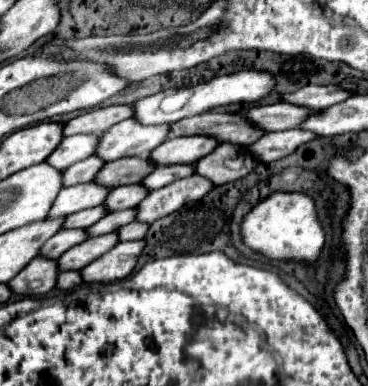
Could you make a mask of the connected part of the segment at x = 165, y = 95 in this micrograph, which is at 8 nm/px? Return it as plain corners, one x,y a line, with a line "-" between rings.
242,70
242,72
234,72
228,76
216,76
208,82
196,84
196,86
188,86
188,88
168,88
162,90
158,94
140,98
132,104
134,108
134,120
138,120
140,124
172,124
178,122
182,118
188,116
196,116
196,114
204,114
212,108
224,106
224,104
234,104
234,102
254,102
264,98
270,88
274,86
274,78
268,72
256,72
256,70

